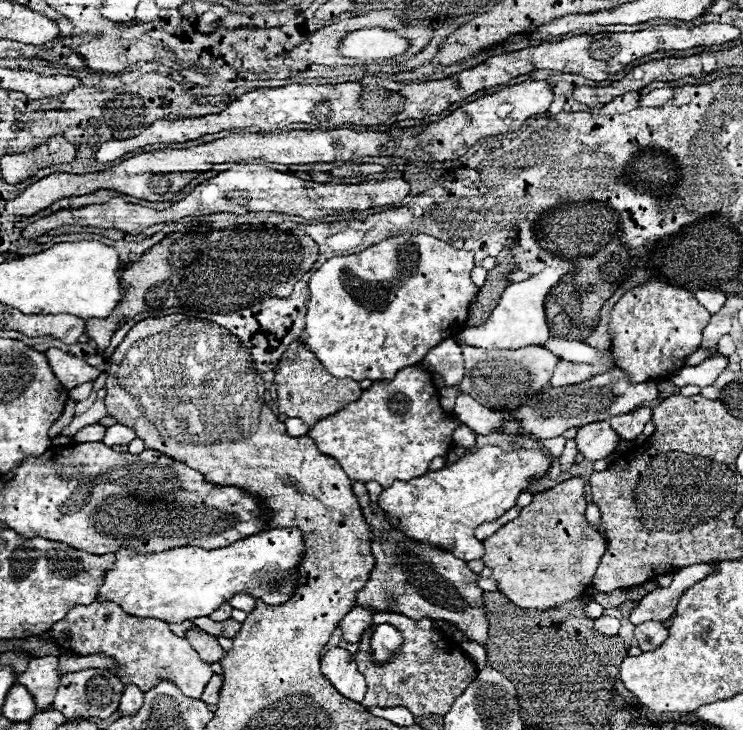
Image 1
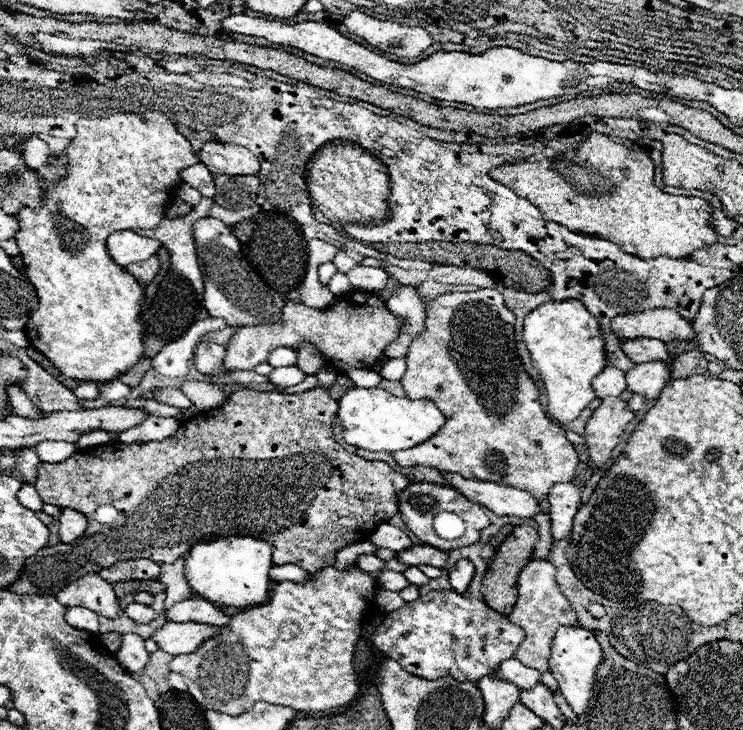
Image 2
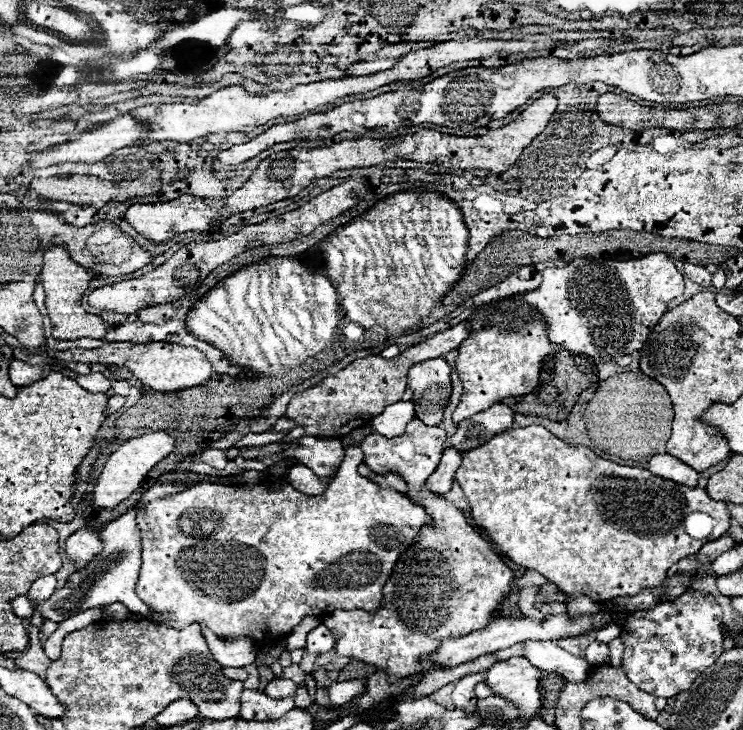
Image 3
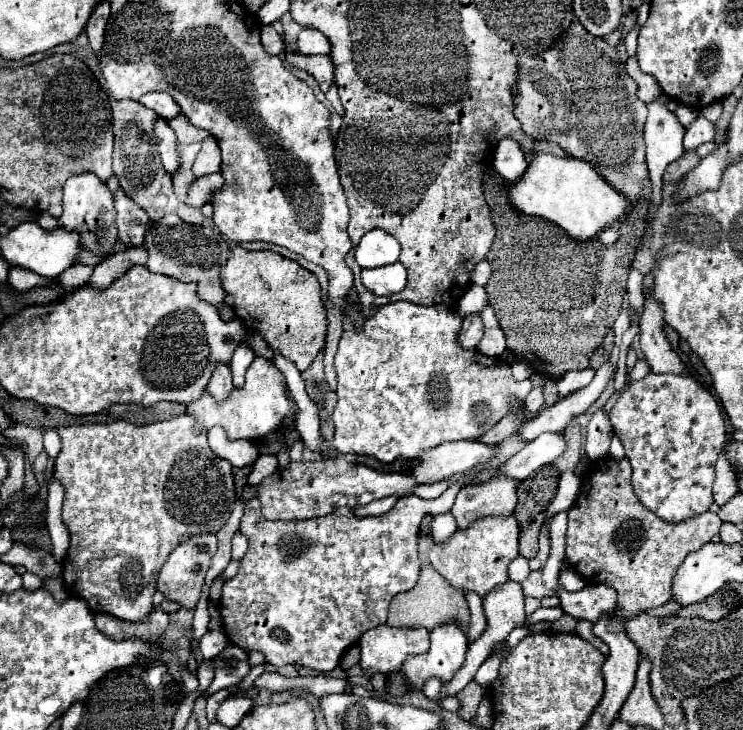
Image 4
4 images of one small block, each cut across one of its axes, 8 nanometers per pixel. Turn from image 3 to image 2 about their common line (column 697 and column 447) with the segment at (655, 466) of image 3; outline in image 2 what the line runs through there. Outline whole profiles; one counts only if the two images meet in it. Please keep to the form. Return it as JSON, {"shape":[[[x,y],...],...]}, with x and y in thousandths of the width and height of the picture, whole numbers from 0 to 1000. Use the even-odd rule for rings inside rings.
{"shape":[[[595,647],[595,655],[616,671],[616,677],[659,696],[668,707],[697,707],[697,710],[716,710],[719,704],[729,701],[727,690],[705,671],[694,671],[686,666],[673,666],[657,658],[627,658],[614,647]]]}

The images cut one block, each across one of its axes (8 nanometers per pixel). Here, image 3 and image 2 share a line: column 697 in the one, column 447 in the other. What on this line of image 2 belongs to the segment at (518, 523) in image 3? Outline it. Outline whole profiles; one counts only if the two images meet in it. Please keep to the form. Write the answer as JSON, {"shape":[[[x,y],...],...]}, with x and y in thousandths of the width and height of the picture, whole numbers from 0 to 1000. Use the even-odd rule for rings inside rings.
{"shape":[[[581,660],[552,663],[546,671],[541,671],[536,677],[536,699],[538,699],[538,707],[541,707],[544,718],[552,723],[552,729],[557,729],[560,737],[565,737],[571,745],[576,745],[576,748],[581,748],[587,753],[595,753],[595,756],[608,756],[608,753],[641,745],[646,740],[646,729],[659,718],[659,712],[649,701],[646,690],[633,688],[630,682],[624,682],[622,677],[616,677],[608,668],[600,668],[600,666],[592,666],[592,663],[581,663]],[[590,701],[611,701],[611,704],[616,704],[624,712],[624,718],[627,718],[624,734],[619,734],[614,740],[598,740],[598,737],[592,737],[584,729],[584,723],[581,723],[581,712],[584,712],[584,707]]]}

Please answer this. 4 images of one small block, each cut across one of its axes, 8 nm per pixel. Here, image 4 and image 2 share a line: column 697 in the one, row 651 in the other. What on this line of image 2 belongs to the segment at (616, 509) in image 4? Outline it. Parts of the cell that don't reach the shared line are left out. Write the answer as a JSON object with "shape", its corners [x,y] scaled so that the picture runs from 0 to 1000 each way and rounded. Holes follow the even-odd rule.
{"shape":[[[735,764],[732,767],[716,767],[700,786],[700,800],[697,800],[697,825],[692,836],[684,841],[684,849],[697,855],[705,863],[705,879],[697,885],[692,901],[700,904],[705,912],[724,918],[727,923],[740,921],[740,888],[743,877],[751,866],[754,858],[781,858],[775,838],[770,836],[767,825],[762,816],[754,811],[748,800],[748,775],[740,773]]]}

